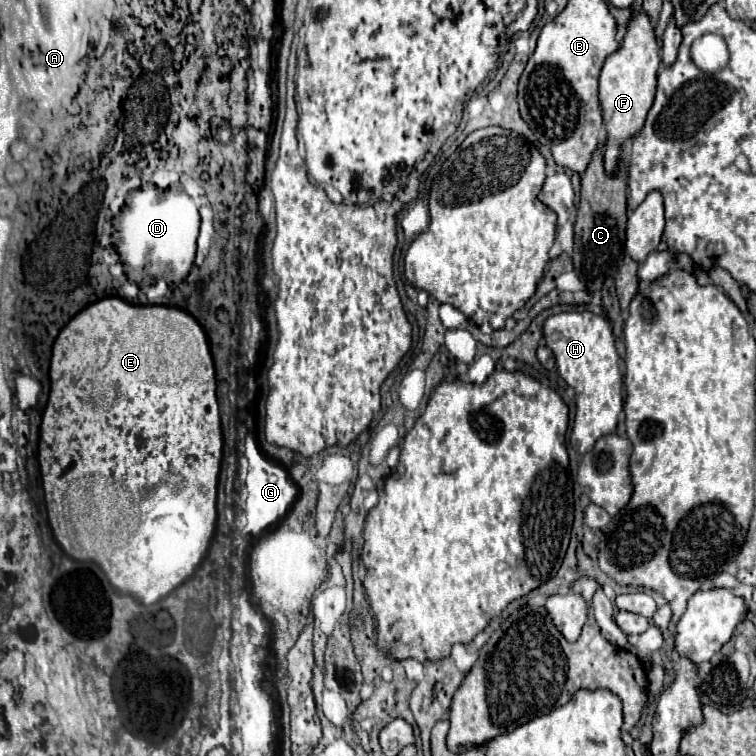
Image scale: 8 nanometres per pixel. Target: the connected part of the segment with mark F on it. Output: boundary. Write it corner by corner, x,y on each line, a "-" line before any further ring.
639,10
633,14
633,20
627,26
621,48
613,52
601,70
599,78
599,98
603,108
603,120
607,130
607,146
605,146
605,170
613,174
617,170
617,162
623,154
623,144
633,138
645,122
645,116
653,104
655,82
659,70
659,44
653,34
653,26
649,16

